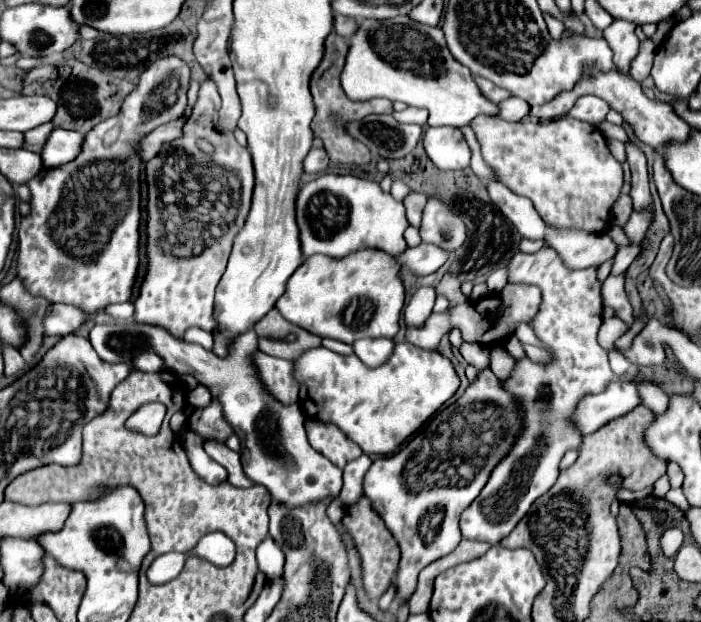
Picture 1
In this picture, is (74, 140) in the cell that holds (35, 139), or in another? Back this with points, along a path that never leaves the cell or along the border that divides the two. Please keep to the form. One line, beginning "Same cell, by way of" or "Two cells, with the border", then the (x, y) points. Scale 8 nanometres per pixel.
Two cells, with the border (39, 153), (41, 152), (41, 150), (44, 150), (46, 141), (48, 140), (50, 133), (57, 128)

